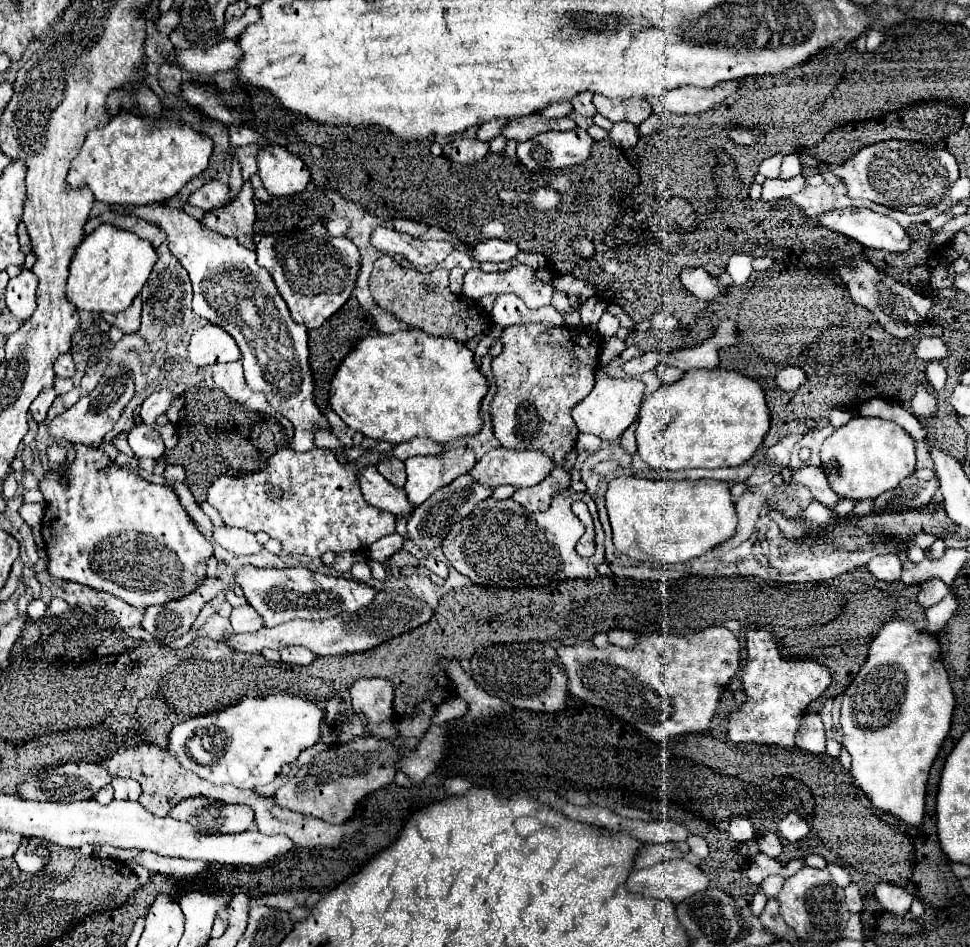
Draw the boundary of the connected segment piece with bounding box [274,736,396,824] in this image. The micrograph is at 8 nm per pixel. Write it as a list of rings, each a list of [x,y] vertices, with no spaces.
[[[358,736],[348,744],[320,752],[308,764],[304,764],[290,780],[276,792],[276,802],[306,816],[322,818],[332,824],[344,824],[356,810],[356,804],[370,792],[394,782],[396,770],[392,770],[392,758],[396,750],[380,738]]]

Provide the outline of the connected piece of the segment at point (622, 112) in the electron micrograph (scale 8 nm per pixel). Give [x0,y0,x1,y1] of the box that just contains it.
[592,94,652,126]

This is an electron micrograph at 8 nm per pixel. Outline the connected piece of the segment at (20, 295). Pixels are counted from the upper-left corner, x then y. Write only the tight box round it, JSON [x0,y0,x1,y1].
[6,270,38,320]

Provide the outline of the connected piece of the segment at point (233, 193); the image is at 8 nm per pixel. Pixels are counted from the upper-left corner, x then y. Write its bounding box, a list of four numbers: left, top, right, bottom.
[228,154,244,202]

